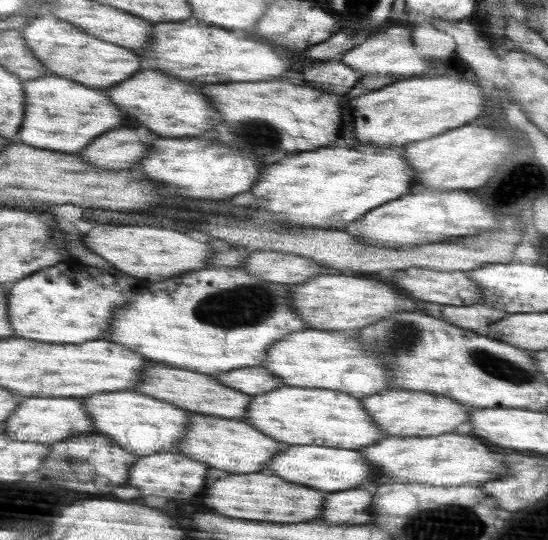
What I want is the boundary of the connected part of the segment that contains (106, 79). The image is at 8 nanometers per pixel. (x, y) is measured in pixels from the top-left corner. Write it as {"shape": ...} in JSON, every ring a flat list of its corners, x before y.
{"shape":[[38,17,27,23,22,33,27,37,28,46,48,66,50,73,54,71,58,75,72,77,84,85,112,87,142,71,142,57,138,57,132,49,98,39,60,17]]}

